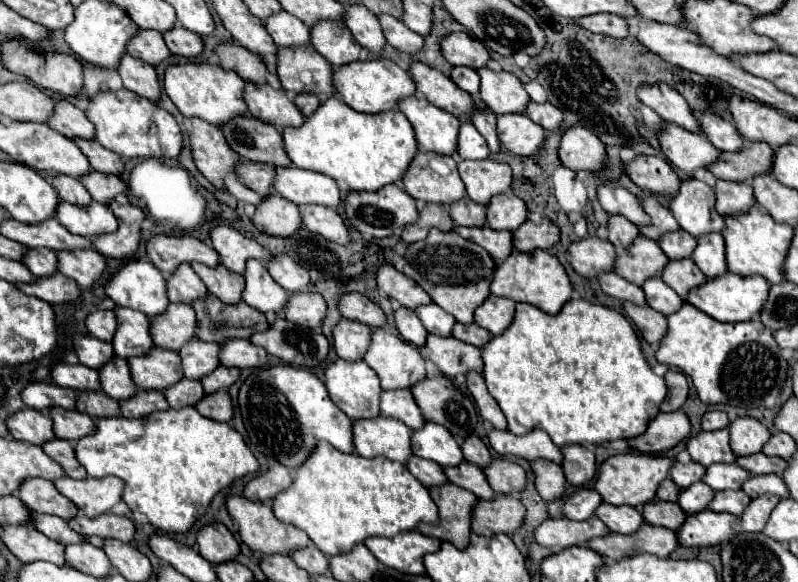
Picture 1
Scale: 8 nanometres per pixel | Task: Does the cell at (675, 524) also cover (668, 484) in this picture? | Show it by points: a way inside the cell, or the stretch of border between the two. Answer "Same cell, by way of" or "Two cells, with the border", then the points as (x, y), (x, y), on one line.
Two cells, with the border (656, 497), (667, 502), (677, 503)

